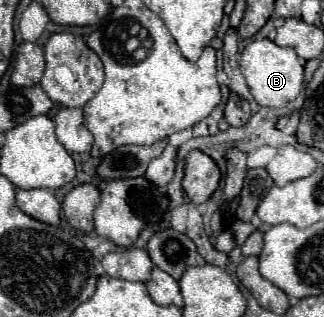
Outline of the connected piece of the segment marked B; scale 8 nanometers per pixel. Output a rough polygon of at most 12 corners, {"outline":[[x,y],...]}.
{"outline":[[250,40],[240,72],[260,106],[282,108],[304,86],[292,48]]}

